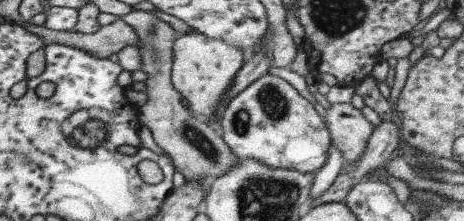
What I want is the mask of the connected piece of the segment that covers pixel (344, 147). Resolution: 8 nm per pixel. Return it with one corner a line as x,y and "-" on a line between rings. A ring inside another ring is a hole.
330,103
325,109
324,121
332,144
340,151
342,168
357,161
368,136
374,131
374,125
366,121
360,109
354,108
350,103

